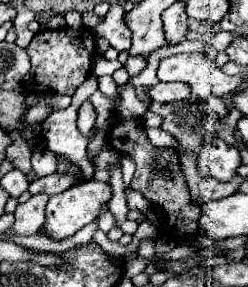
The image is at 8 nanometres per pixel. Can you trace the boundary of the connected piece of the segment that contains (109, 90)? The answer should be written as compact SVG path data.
M106 75L98 78L99 90L107 97L113 99L114 108L116 109L121 102L121 98L118 97L117 89L118 85L112 78L112 76Z

